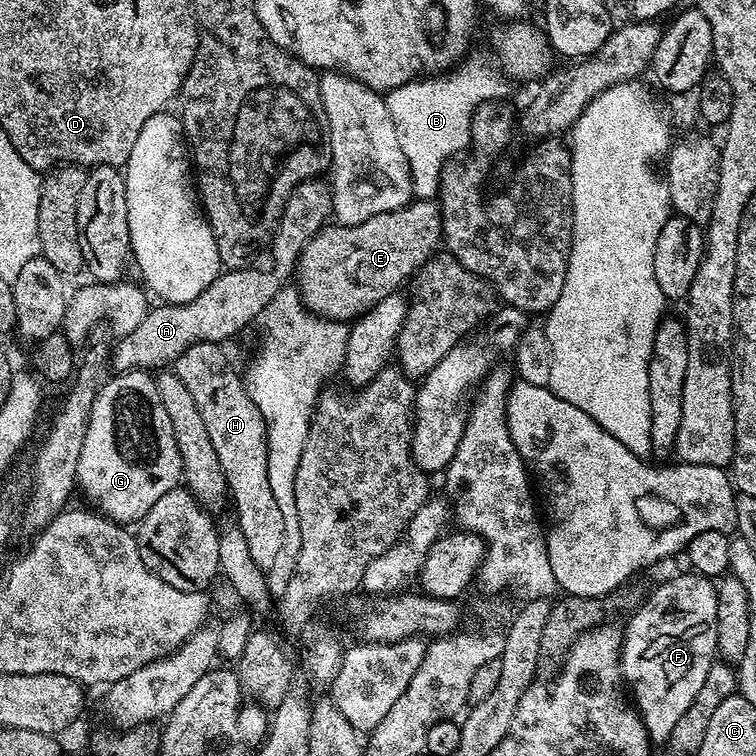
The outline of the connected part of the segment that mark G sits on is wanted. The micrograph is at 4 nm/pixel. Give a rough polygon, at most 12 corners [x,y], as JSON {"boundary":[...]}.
{"boundary":[[155,379],[100,385],[75,483],[139,521],[182,476]]}

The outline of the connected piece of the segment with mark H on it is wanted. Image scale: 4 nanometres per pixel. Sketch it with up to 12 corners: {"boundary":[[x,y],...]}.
{"boundary":[[215,343],[174,360],[210,434],[252,560],[275,564],[286,515],[268,427]]}

